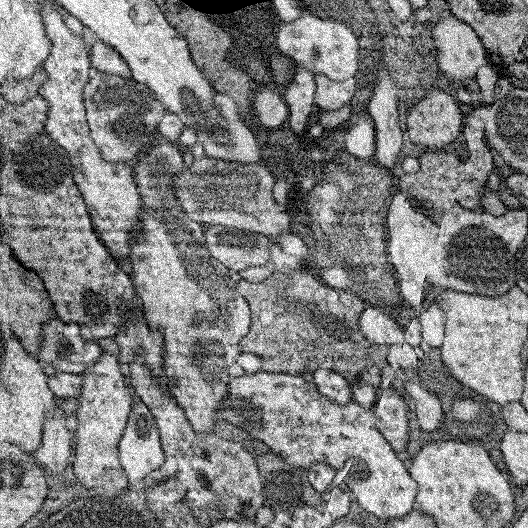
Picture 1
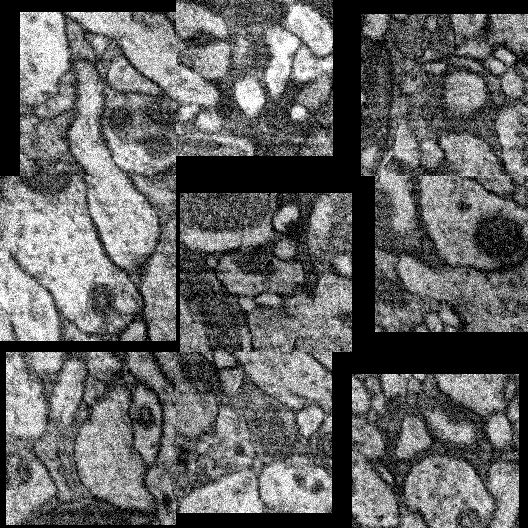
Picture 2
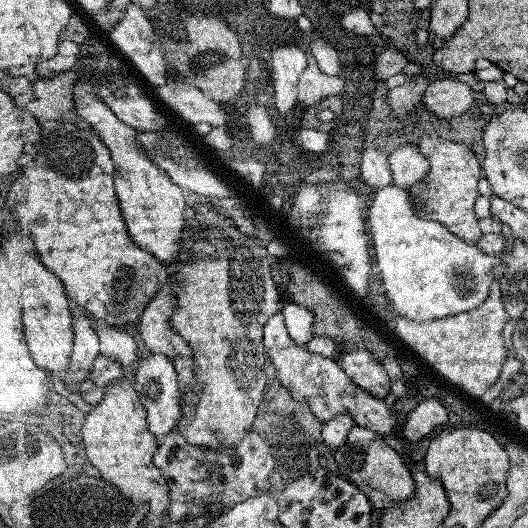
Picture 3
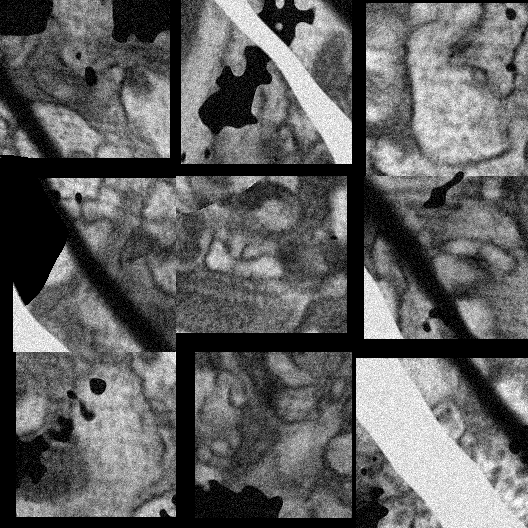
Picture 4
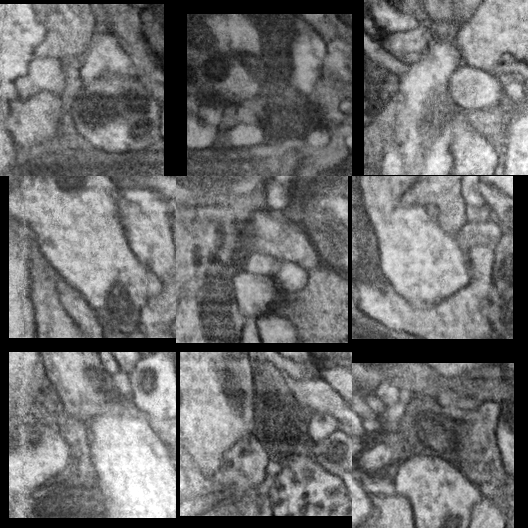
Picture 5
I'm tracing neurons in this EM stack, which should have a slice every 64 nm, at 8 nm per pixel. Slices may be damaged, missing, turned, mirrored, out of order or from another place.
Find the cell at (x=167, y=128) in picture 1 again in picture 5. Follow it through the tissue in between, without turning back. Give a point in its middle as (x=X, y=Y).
(x=199, y=136)

